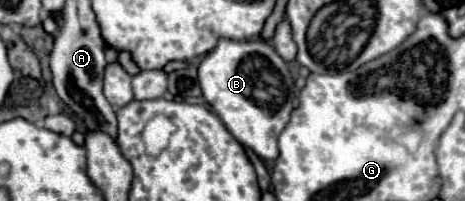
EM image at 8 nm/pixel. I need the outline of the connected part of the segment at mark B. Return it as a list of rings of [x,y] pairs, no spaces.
[[[219,39],[213,51],[199,63],[199,85],[205,101],[221,117],[229,133],[263,159],[275,159],[277,137],[285,129],[293,109],[293,79],[287,63],[265,39]]]

